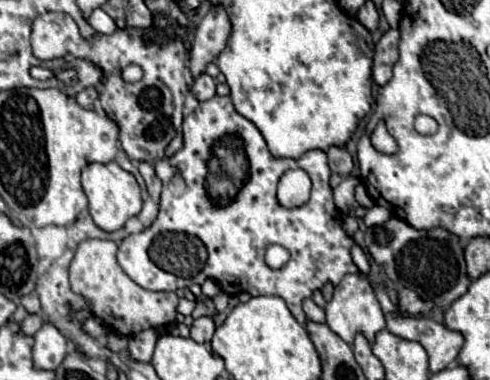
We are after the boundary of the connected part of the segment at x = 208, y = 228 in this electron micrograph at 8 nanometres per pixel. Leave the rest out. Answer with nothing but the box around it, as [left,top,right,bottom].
[117,97,361,325]

